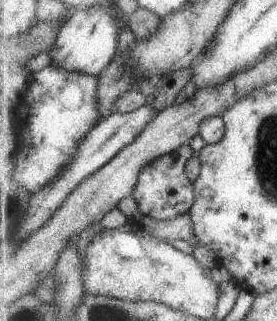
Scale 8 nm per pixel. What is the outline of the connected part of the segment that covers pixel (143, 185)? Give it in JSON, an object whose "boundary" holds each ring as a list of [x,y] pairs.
{"boundary":[[[184,145],[174,153],[164,155],[164,157],[160,157],[160,159],[156,159],[150,165],[144,167],[133,197],[136,197],[136,200],[140,203],[145,216],[158,220],[170,220],[192,211],[197,203],[197,198],[195,182],[188,177],[187,166],[188,161],[195,154],[190,145]]]}

